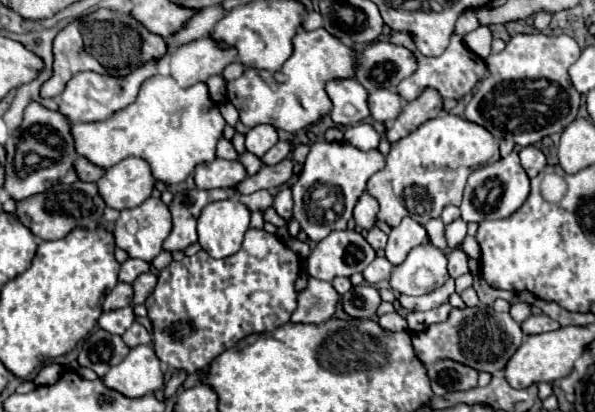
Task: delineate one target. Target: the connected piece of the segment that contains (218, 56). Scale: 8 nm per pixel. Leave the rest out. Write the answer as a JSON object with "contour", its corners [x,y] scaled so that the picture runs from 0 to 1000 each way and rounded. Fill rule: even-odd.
{"contour":[[[338,92],[287,131],[287,189],[301,214],[318,214],[348,199],[358,180],[371,180],[375,165],[395,146],[395,121],[371,121],[355,92]]]}

